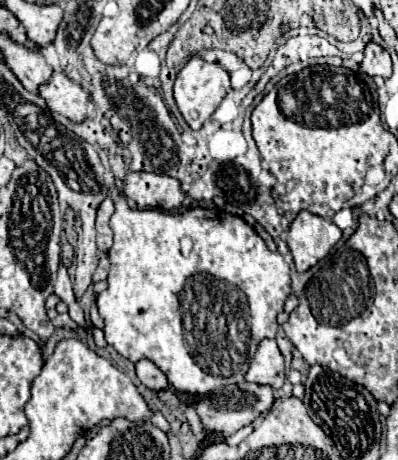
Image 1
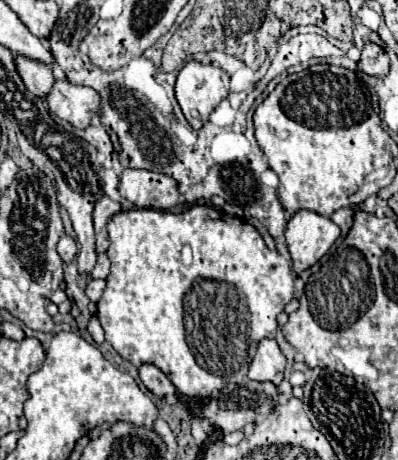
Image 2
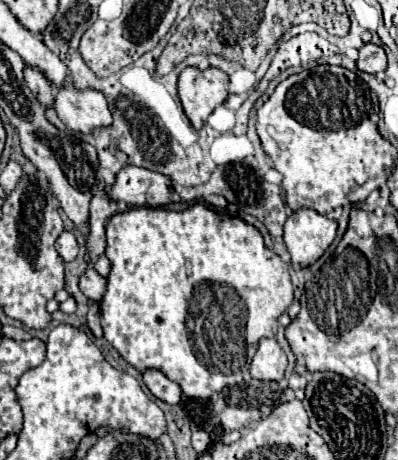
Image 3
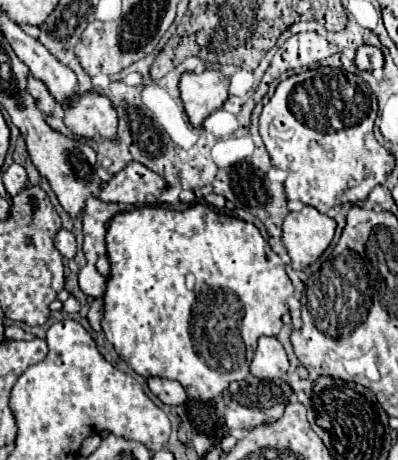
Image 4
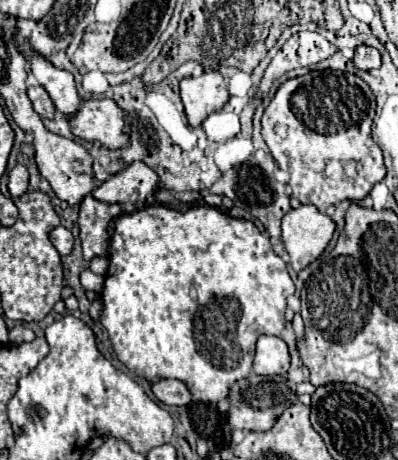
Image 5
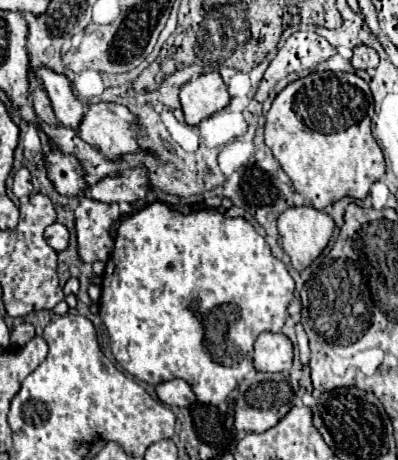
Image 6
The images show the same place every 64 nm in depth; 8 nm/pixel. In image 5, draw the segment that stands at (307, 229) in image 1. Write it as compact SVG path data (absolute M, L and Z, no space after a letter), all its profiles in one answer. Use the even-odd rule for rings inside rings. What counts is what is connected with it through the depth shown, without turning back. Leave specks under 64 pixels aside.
M314 204L300 206L284 214L282 242L290 254L290 266L302 270L312 264L328 246L334 234L334 220L316 210Z

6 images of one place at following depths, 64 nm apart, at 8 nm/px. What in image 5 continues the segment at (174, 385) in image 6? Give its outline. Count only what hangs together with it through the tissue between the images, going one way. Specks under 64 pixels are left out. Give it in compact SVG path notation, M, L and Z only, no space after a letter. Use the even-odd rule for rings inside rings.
M160 380L152 386L154 396L168 406L188 406L192 402L192 394L180 380Z

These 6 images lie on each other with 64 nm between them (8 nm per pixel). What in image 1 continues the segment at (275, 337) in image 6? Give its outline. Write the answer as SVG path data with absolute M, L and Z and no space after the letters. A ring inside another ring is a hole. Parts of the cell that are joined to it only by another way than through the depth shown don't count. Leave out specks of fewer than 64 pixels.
M262 340L250 368L246 372L248 382L268 384L272 388L280 388L286 380L284 376L284 356L276 346L276 340Z

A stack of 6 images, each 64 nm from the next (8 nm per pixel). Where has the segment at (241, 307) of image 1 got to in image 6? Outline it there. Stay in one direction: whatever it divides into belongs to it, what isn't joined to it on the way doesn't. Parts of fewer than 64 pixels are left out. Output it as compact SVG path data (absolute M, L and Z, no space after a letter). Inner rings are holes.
M152 202L148 206L144 206L142 210L134 212L132 216L124 218L122 224L118 226L118 238L114 240L114 250L110 254L110 260L106 262L104 274L102 274L102 286L104 286L104 300L100 296L100 316L108 328L110 334L110 348L112 354L116 358L116 362L130 372L134 378L138 378L140 382L146 384L162 384L166 380L174 380L174 378L182 378L186 380L198 402L202 404L212 404L212 406L220 406L222 402L226 402L228 394L236 388L236 384L248 374L248 370L252 370L252 346L254 340L258 338L260 332L264 330L282 330L286 318L288 318L288 306L292 302L292 292L294 292L294 280L288 274L286 266L276 260L268 248L268 244L264 242L264 238L254 230L254 226L244 220L244 218L228 218L218 210L200 210L200 212L192 212L188 216L170 210L166 204L162 202ZM240 320L240 326L246 326L244 332L244 340L240 340L240 336L232 336L232 328L236 328L236 322Z

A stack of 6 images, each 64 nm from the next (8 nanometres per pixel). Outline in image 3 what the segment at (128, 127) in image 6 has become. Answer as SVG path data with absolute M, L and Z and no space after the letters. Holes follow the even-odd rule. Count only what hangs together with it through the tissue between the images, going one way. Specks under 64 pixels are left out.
M74 86L62 88L56 96L54 110L70 130L82 134L90 134L96 128L106 128L112 124L108 102L98 90L80 92Z

